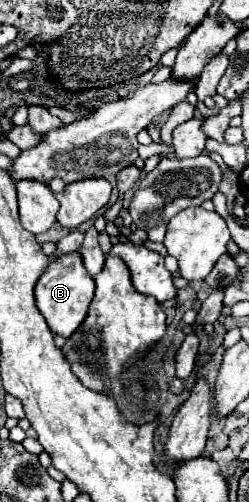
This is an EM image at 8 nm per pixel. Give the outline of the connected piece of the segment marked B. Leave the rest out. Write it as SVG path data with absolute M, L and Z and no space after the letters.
M66 253L60 257L52 257L52 261L48 263L46 271L42 273L42 277L34 287L34 295L36 307L44 315L52 333L70 337L88 313L88 305L94 297L94 279L88 275L82 257L78 253Z

